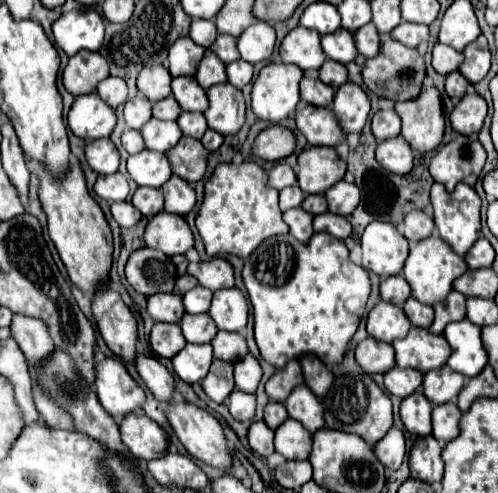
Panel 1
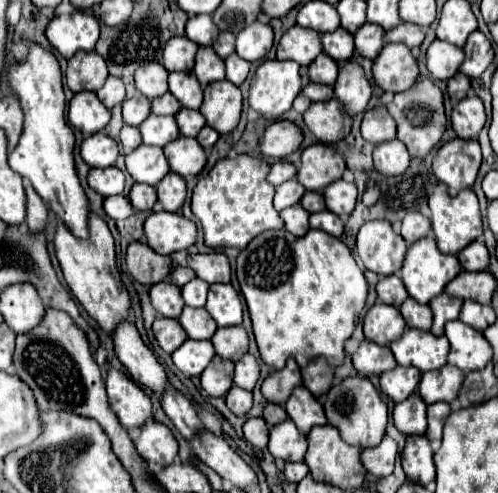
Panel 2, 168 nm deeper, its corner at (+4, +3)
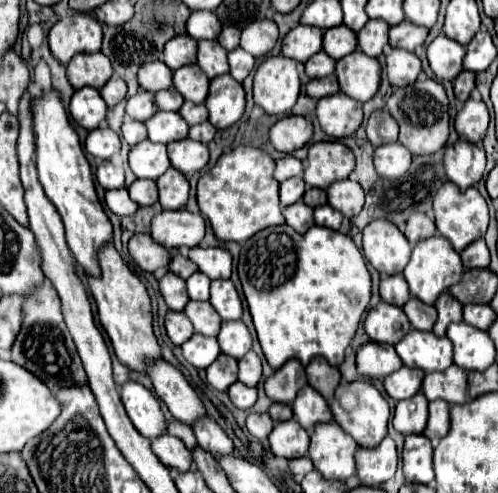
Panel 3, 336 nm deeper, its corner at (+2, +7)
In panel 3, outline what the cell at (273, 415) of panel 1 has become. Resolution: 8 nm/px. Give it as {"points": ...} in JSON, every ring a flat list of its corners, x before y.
{"points":[[272,403,270,409,268,409,268,413,270,413,270,417,272,417,274,423,292,419,292,409,290,409,290,405,286,405,286,403]]}

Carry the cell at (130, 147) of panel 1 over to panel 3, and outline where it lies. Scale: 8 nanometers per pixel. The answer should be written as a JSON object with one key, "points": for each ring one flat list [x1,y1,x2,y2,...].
{"points":[[128,119,128,121,124,121,124,125,122,125,122,135,124,135,124,139,126,139,126,143,132,147,132,145,136,145,136,143,140,143,140,141,144,141,148,135,146,135,146,125,144,123,138,123,138,121,132,121,132,119]]}

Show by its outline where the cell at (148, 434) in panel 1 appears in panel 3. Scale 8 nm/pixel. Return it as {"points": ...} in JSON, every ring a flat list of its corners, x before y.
{"points":[[162,433,160,437,152,439,152,451,156,453,156,457,168,469,188,471,192,467,192,455,190,455,190,451,184,447,182,439,178,439,178,437,170,435,170,433]]}

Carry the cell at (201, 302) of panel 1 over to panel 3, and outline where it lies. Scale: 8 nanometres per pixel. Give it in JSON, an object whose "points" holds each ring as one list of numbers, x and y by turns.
{"points":[[196,271,186,281,186,285,188,285,188,297,192,301,208,301,208,297,210,297,210,279,204,273]]}

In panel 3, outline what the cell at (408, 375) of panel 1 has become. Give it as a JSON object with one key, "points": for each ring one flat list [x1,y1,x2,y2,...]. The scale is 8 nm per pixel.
{"points":[[400,367,398,371,390,373,390,375,384,379,384,389,386,389,388,397,392,397,394,401,410,399,412,395,416,395,416,393,420,391,422,377,424,377,424,371,422,371,422,369]]}

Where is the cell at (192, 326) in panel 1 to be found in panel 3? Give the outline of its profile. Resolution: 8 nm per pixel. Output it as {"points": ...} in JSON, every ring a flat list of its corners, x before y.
{"points":[[188,301,184,315,192,321,194,331,200,335,210,335,216,337,220,331,220,323,222,319,218,317,218,313,214,311,214,307,206,301,206,303,198,303,198,301]]}

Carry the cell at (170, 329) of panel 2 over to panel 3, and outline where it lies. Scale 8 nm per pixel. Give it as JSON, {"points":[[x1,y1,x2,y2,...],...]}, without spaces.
{"points":[[168,311,164,327,166,327,166,333,168,333,168,337,170,337,170,341,174,345,182,345,184,341,188,341,194,335,192,323,190,323,190,319,184,313]]}

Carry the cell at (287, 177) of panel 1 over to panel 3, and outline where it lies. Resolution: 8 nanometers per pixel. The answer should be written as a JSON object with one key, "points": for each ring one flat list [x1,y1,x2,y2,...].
{"points":[[286,155,282,159,276,161,276,171,274,171,274,179,276,181,286,181,290,177,296,177,296,175,302,175,302,163,292,157,292,155]]}

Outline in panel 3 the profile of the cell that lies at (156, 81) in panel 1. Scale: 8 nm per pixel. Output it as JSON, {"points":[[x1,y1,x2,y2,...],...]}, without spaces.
{"points":[[162,61,146,63,138,71,138,83,142,89,152,91,152,93,162,91,162,89,170,89,172,87,172,69]]}

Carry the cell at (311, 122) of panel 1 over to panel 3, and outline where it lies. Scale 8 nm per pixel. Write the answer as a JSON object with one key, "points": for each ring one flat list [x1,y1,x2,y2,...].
{"points":[[334,93,318,99,316,117,324,133,342,139,352,135,362,123,362,103,346,97,346,93]]}

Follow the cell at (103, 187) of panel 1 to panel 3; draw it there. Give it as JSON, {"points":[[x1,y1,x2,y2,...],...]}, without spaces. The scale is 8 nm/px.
{"points":[[102,161,96,169,96,179,104,189,116,189,124,185,124,169,114,167,110,161]]}

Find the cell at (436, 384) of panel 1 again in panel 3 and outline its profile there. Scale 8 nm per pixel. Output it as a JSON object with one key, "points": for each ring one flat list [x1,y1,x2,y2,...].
{"points":[[458,365,448,367,446,371,436,371,436,373,426,373,422,381,422,391,428,401,434,399,444,399,450,405,454,403,464,403,466,401,466,371,460,369]]}

